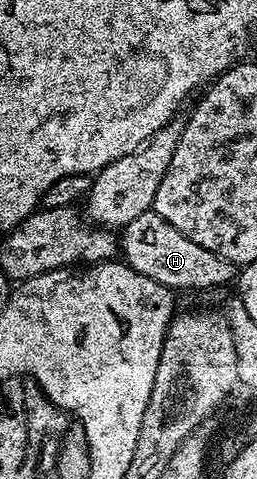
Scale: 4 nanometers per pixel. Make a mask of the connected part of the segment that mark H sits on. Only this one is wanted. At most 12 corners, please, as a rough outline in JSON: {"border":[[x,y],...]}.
{"border":[[157,211],[122,228],[123,262],[173,292],[208,291],[237,264]]}

